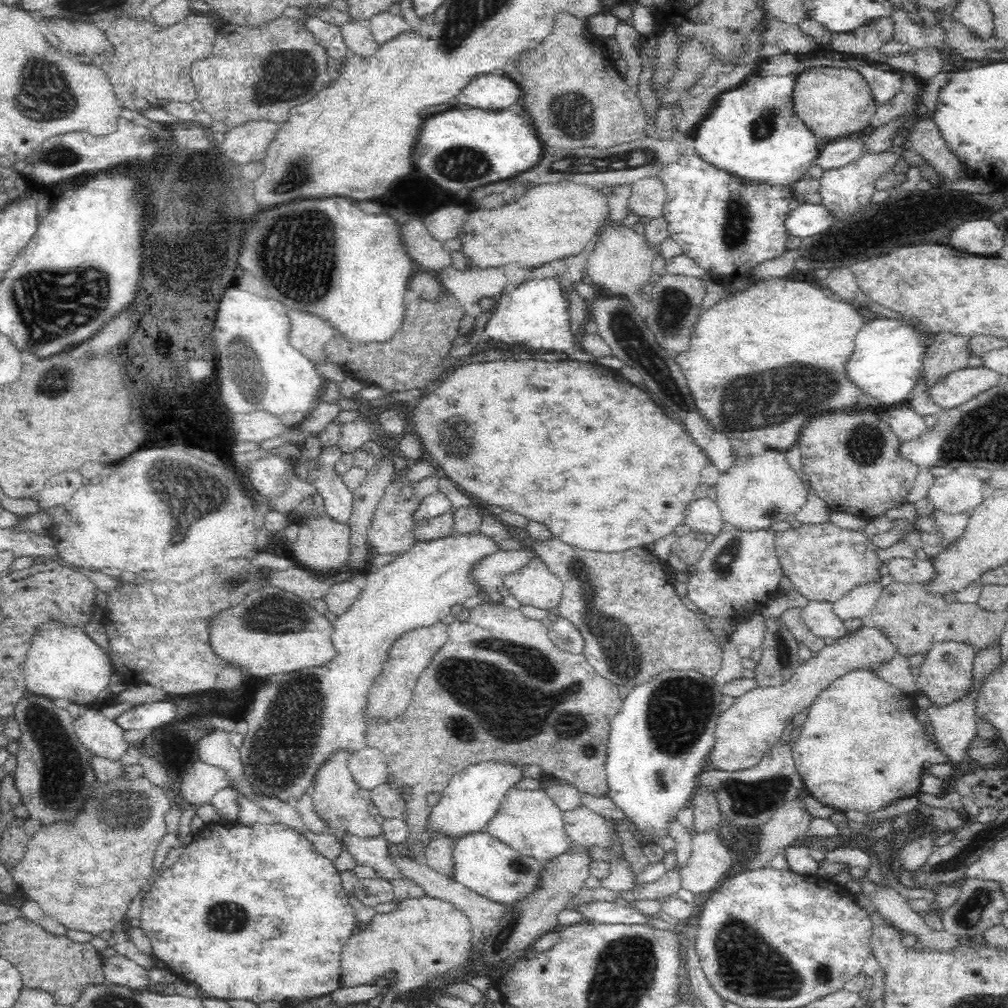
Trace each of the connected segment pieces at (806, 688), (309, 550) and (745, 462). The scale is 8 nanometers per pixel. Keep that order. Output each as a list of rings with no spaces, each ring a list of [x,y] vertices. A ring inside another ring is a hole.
[[[863,627],[859,633],[854,635],[854,638],[850,638],[850,640],[838,639],[834,644],[826,645],[819,653],[813,654],[812,658],[801,664],[784,684],[780,684],[780,686],[754,686],[752,690],[735,699],[734,704],[727,711],[724,711],[717,720],[715,743],[708,756],[707,767],[736,772],[756,766],[762,760],[762,757],[766,756],[765,752],[768,751],[768,748],[772,744],[776,744],[778,738],[783,736],[789,728],[791,719],[803,708],[810,706],[821,691],[833,680],[836,680],[842,674],[846,674],[850,669],[868,669],[870,664],[873,664],[873,668],[876,668],[878,660],[893,658],[895,654],[897,654],[897,650],[882,635],[882,632],[878,629]]]
[[[324,508],[314,515],[308,515],[300,520],[300,532],[292,544],[292,554],[306,568],[317,570],[318,572],[328,572],[334,568],[340,568],[349,562],[351,555],[350,548],[351,524],[349,520],[342,522],[336,520]]]
[[[768,448],[760,455],[734,457],[726,472],[721,472],[714,485],[717,493],[715,502],[721,518],[748,530],[768,528],[795,517],[806,506],[808,496],[814,489],[812,483],[804,480],[786,459],[786,452]]]

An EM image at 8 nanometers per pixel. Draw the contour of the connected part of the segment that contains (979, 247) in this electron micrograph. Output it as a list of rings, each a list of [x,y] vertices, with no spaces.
[[[986,218],[966,220],[958,224],[950,236],[950,246],[986,257],[998,256],[1004,245],[1003,232],[994,221]]]

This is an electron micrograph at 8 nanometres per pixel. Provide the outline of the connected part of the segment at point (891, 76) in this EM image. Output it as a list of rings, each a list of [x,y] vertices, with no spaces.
[[[850,54],[850,62],[846,66],[861,72],[872,89],[875,101],[886,102],[900,88],[902,78],[895,68],[882,68],[880,62],[868,60],[864,55]]]

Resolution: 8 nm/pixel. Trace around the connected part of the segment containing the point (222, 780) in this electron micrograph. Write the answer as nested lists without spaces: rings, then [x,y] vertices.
[[[198,759],[181,779],[180,788],[183,795],[181,801],[187,801],[198,807],[200,802],[211,800],[214,794],[227,784],[228,777],[224,769]]]

